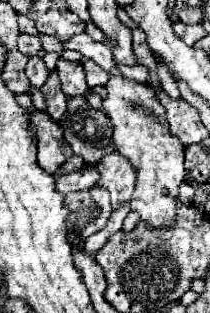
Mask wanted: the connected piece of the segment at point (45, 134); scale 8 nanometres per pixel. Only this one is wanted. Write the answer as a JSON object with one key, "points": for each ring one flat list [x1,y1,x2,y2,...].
{"points":[[41,111,29,113,29,117,31,117,31,125,37,131,39,165,49,175,59,175,61,165,73,155,71,147,67,147,67,143,63,139,61,127,47,113,41,113]]}

